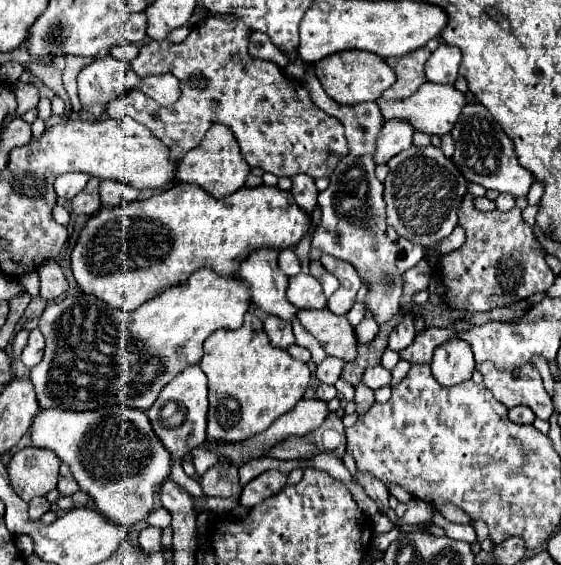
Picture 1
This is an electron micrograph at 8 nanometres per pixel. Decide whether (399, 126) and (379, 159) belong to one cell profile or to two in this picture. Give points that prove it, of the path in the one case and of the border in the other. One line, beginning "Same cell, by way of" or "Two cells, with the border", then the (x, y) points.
Same cell, by way of (386, 143)

